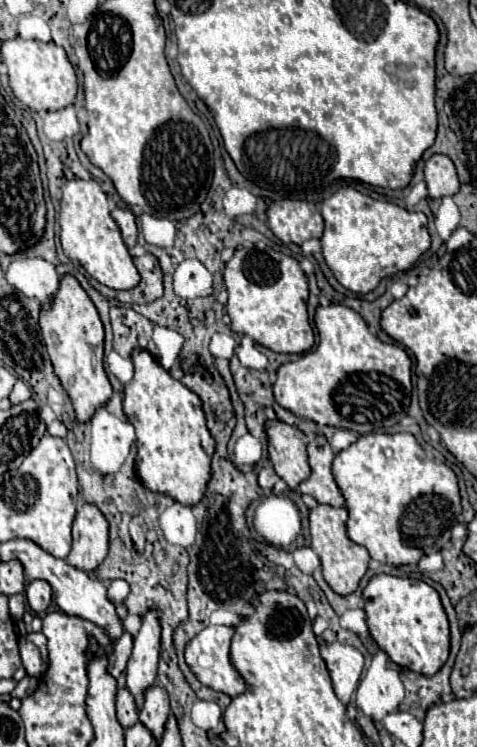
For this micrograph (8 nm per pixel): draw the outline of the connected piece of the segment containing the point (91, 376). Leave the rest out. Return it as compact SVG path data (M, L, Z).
M66 276L60 280L60 288L58 294L54 294L50 310L40 312L40 332L54 366L54 374L72 400L76 420L88 422L92 414L110 400L112 386L104 372L104 326L98 310L94 310L94 304L86 298L86 292L76 278Z

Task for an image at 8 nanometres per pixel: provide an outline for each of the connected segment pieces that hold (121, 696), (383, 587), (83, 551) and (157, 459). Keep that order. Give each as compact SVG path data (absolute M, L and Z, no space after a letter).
M120 688L116 694L116 716L122 728L134 726L138 722L138 714L134 710L134 698L130 698L127 688Z
M378 574L370 578L362 598L368 634L392 662L400 668L430 676L444 666L450 648L450 630L440 596L432 586L414 578Z
M80 504L72 526L72 552L68 554L68 564L82 570L94 572L108 554L108 526L106 518L94 510L90 504Z
M134 350L132 352L134 376L124 386L124 414L126 420L136 428L136 470L140 480L148 490L170 494L178 502L186 502L194 506L202 500L206 492L206 482L210 480L210 458L214 454L214 438L206 430L206 416L202 414L202 400L188 390L182 382L174 380L148 350Z

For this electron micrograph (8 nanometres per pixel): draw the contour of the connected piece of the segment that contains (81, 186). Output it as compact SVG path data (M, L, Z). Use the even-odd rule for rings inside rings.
M68 180L62 186L60 200L60 244L64 254L72 262L80 262L82 268L100 284L114 290L128 290L138 284L138 270L132 262L128 248L122 242L120 230L110 216L108 198L100 190L96 180Z

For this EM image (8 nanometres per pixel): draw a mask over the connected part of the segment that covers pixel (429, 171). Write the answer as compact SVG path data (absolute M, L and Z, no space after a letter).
M434 154L424 166L424 178L430 198L454 196L458 192L458 176L454 164L444 154Z

